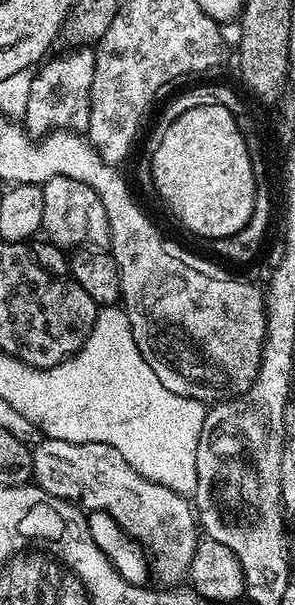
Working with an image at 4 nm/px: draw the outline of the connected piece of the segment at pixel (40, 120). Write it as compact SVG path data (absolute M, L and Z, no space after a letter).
M76 46L68 51L72 52L64 52L61 56L53 55L47 62L41 63L32 76L22 124L28 135L33 138L46 136L57 130L81 134L88 131L90 86L94 86L96 54L88 46Z

